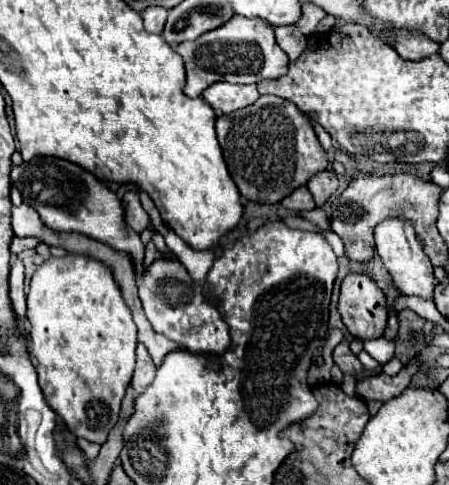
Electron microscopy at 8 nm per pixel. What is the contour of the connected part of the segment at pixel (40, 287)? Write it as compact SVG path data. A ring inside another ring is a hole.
M67 253L65 257L51 257L49 261L45 261L31 277L31 285L29 285L29 293L27 293L27 319L29 319L29 337L31 337L31 355L37 361L37 377L39 377L39 387L45 395L47 405L63 419L67 431L75 437L83 437L87 441L95 441L95 443L105 443L107 433L115 427L117 417L119 417L119 409L121 409L121 401L125 397L125 391L129 387L133 369L135 369L135 345L137 345L137 327L133 323L133 315L131 309L127 307L121 289L117 285L117 281L113 279L113 271L103 265L97 259L91 259L87 255L77 255L77 253Z

